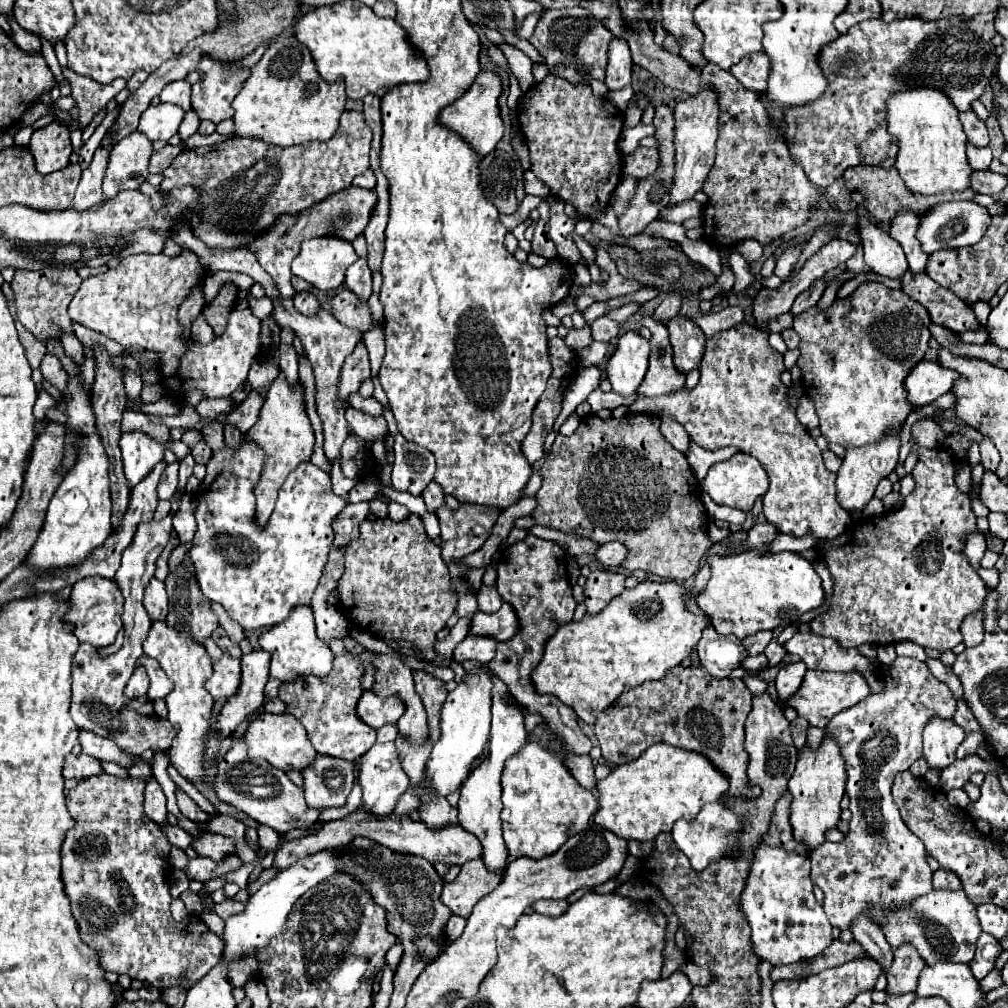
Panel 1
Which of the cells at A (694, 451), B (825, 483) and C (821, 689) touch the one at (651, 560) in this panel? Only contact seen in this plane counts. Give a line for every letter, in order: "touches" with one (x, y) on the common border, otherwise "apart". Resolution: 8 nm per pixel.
A: touches (691, 468)
B: touches (645, 413)
C: apart

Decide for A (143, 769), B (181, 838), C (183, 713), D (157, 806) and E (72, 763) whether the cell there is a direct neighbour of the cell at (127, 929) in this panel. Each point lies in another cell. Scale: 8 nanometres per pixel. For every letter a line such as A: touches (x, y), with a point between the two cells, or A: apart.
A: touches (138, 777)
B: touches (164, 834)
C: apart
D: touches (144, 809)
E: touches (90, 776)

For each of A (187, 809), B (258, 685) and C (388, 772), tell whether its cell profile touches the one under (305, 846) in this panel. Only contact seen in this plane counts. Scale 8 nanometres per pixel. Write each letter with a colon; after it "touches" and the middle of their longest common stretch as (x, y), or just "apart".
A: apart
B: apart
C: touches (374, 813)

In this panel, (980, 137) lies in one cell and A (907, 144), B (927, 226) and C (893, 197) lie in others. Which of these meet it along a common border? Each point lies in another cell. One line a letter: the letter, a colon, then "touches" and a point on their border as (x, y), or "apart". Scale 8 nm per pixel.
A: touches (962, 126)
B: apart
C: apart

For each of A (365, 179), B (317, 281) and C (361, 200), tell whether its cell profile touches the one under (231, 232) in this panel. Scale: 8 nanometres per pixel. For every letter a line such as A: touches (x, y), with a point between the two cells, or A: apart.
A: touches (359, 174)
B: apart
C: touches (297, 213)

